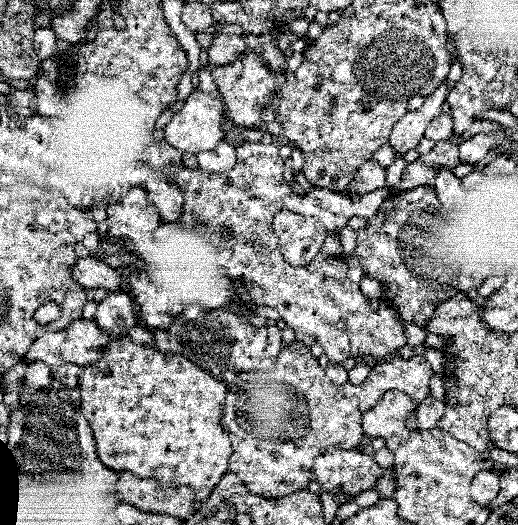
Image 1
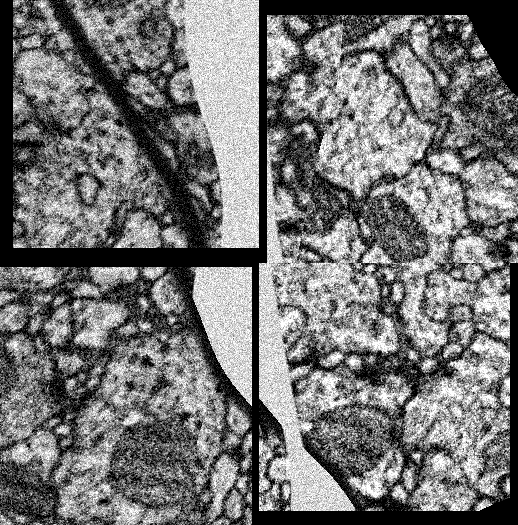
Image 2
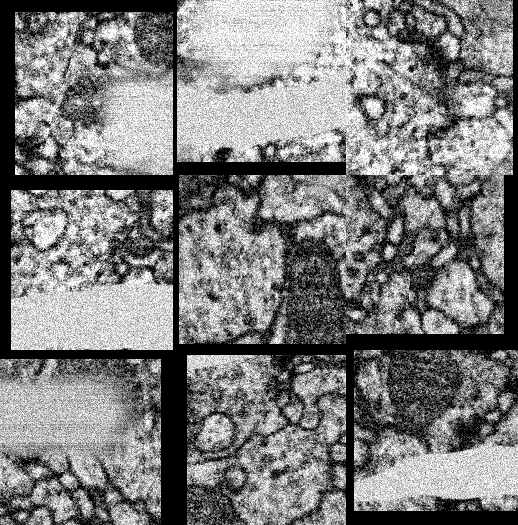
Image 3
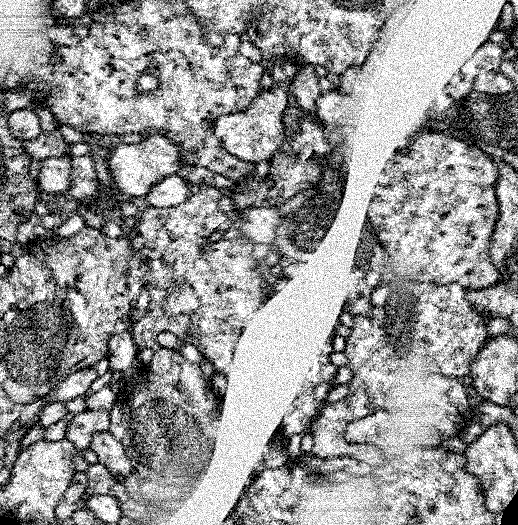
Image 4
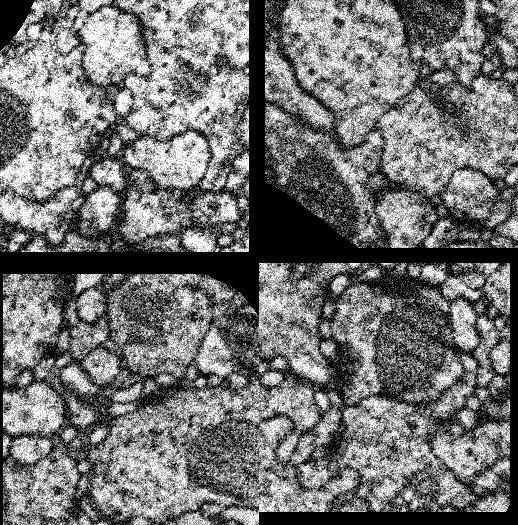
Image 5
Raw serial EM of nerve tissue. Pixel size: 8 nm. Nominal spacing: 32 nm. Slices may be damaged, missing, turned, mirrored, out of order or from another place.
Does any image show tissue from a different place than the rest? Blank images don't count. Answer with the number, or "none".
none

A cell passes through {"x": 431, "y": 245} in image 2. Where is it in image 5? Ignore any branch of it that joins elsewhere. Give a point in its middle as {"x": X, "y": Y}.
{"x": 441, "y": 126}

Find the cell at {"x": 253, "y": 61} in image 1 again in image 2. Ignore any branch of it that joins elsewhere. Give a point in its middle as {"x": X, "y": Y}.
{"x": 95, "y": 323}

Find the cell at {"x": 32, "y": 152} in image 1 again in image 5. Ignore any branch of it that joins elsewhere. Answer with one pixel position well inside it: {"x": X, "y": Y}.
{"x": 115, "y": 46}

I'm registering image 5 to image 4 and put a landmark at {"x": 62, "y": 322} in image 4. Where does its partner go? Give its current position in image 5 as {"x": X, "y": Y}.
{"x": 202, "y": 458}

